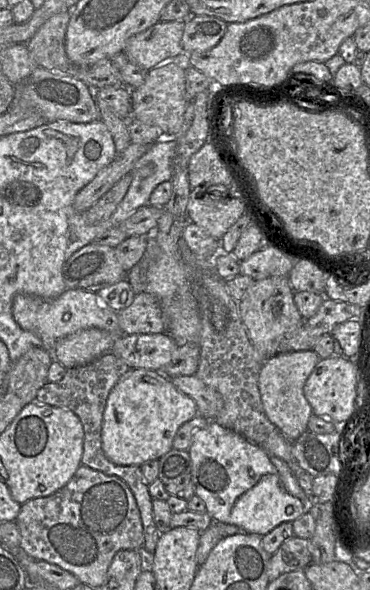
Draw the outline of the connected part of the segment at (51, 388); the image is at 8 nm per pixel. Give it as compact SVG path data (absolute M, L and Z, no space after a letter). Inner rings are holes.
M109 352L88 364L68 369L65 376L58 382L46 383L38 391L35 401L40 404L48 404L53 407L69 409L78 416L84 431L81 464L99 470L107 475L117 476L129 486L135 497L143 525L144 545L141 552L144 556L152 556L156 549L160 533L156 528L153 518L153 499L148 490L149 484L145 482L139 466L120 466L114 464L105 456L102 448L102 422L107 398L113 387L131 369L133 368L126 362L118 358L112 352Z

